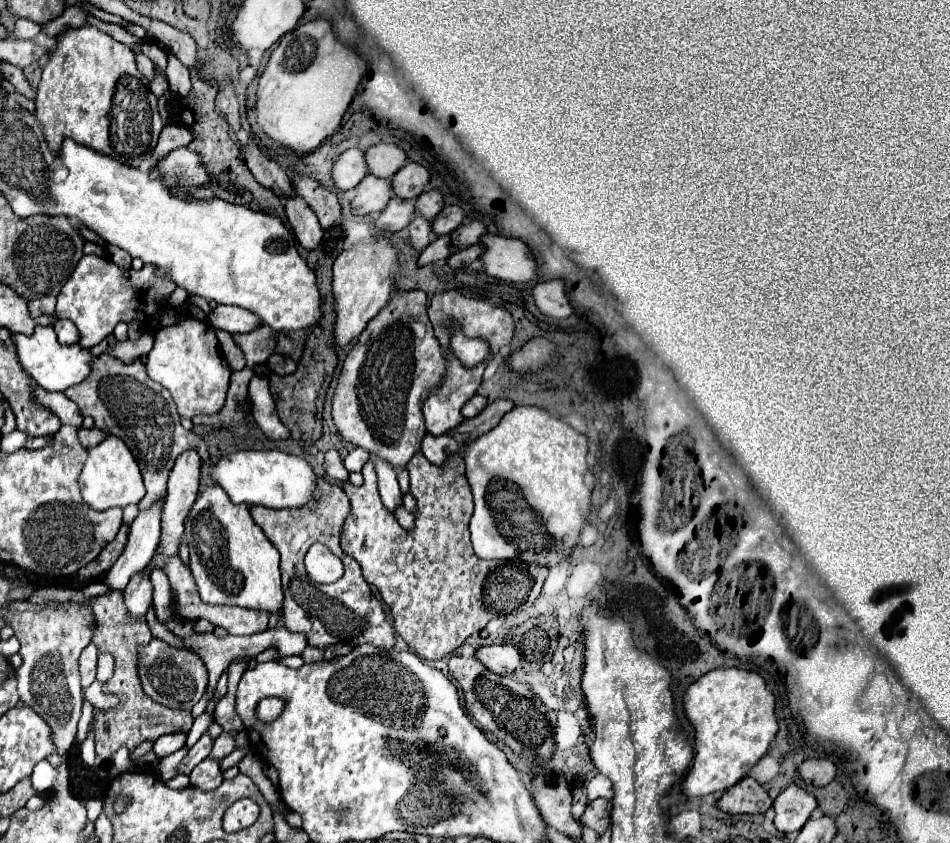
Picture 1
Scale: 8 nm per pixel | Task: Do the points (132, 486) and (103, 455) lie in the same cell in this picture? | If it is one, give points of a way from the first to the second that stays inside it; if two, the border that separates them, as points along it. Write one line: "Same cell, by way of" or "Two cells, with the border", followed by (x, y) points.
Same cell, by way of (119, 471)

